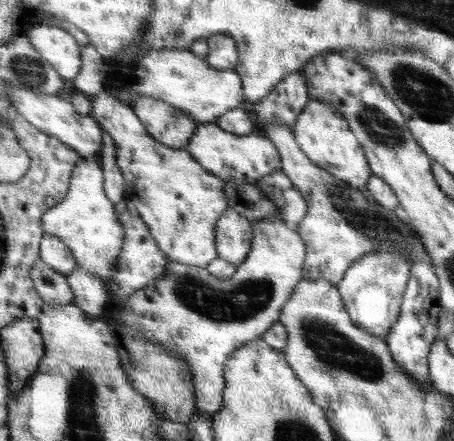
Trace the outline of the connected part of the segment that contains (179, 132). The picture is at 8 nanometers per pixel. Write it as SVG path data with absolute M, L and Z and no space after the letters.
M140 96L134 108L151 136L172 148L185 149L199 127L191 114L161 99Z

